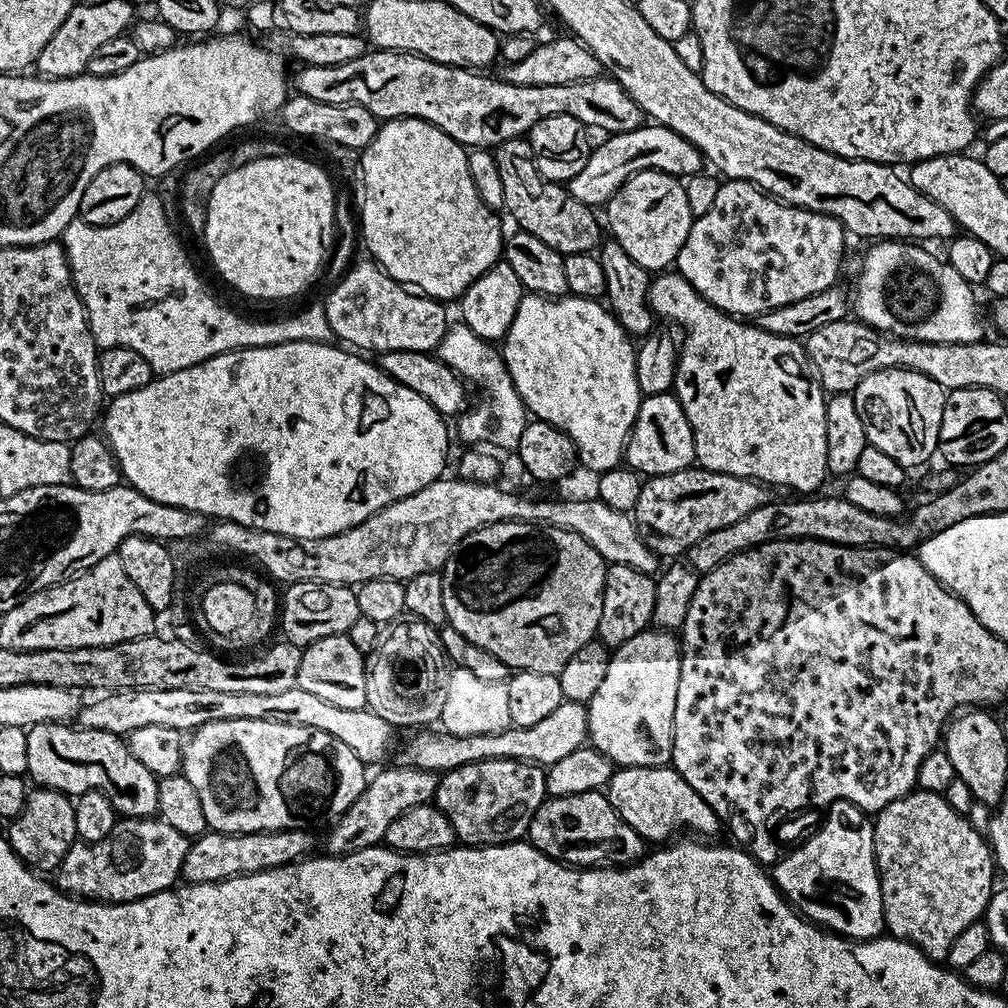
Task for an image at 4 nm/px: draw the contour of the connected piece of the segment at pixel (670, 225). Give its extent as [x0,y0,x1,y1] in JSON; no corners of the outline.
[606,170,694,270]

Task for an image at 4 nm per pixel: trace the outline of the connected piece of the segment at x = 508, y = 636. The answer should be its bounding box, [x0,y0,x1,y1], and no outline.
[442,520,608,674]

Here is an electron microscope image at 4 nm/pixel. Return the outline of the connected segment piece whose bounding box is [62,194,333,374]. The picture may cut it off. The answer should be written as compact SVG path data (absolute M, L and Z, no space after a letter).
M145 194L138 206L134 206L134 210L126 214L126 218L110 226L95 228L85 220L72 220L64 231L62 243L64 251L68 253L72 284L88 312L88 325L97 345L101 349L138 350L138 354L142 354L142 358L150 362L153 373L167 374L186 370L223 352L232 352L235 348L261 348L299 340L322 344L333 339L324 305L320 302L297 316L286 317L285 320L247 320L246 317L223 308L204 289L195 266L188 261L187 250L180 245L180 240L168 221L168 212L164 209L163 202L152 194Z

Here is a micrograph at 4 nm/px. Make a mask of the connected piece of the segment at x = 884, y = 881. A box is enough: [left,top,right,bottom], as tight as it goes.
[872,790,994,961]

